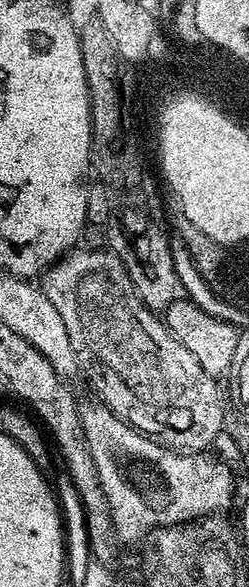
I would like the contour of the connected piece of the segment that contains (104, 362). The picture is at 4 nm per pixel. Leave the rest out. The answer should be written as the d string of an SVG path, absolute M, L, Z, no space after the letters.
M112 250L66 251L48 271L44 272L39 287L48 301L63 317L67 335L78 360L93 370L93 379L101 390L100 398L125 423L144 435L155 437L158 443L173 451L205 453L212 448L217 434L223 430L225 411L221 408L218 380L208 375L195 361L194 355L173 336L169 328L153 311L148 309L133 287L120 257Z

